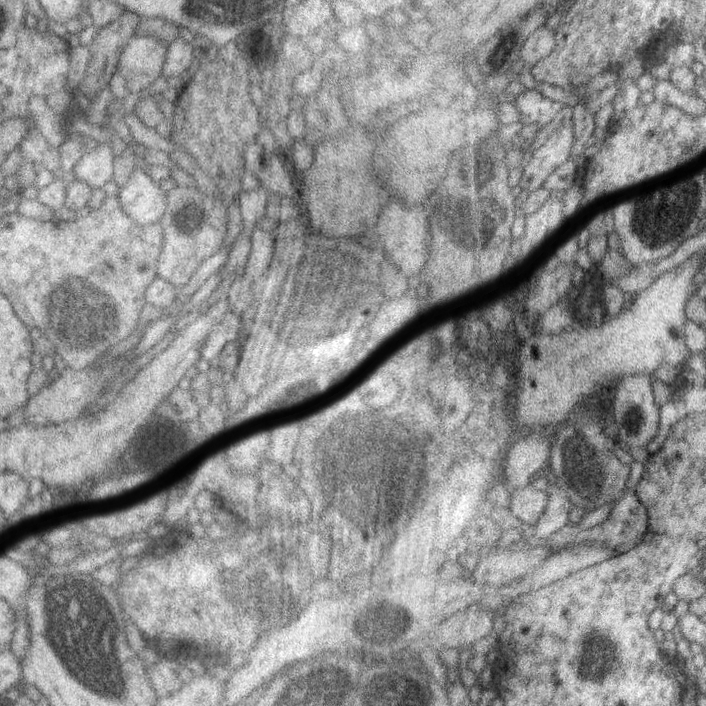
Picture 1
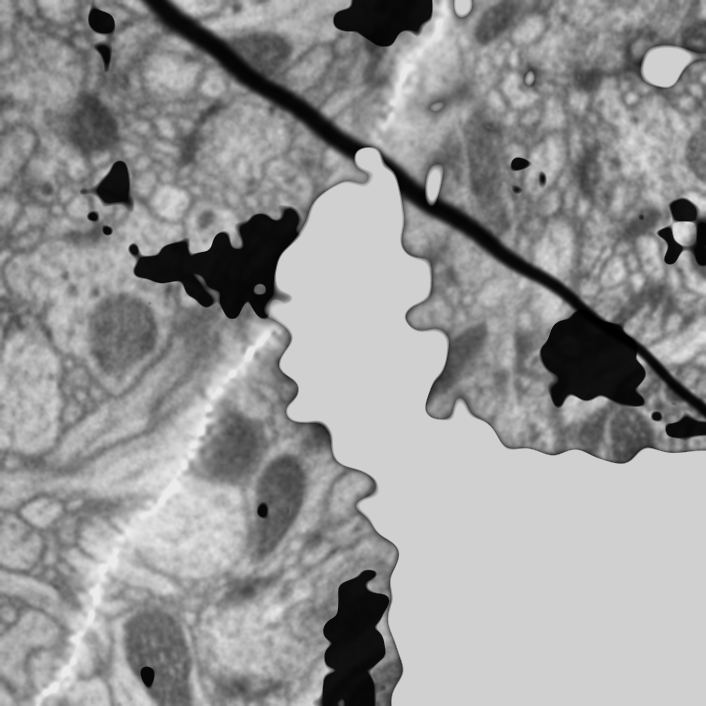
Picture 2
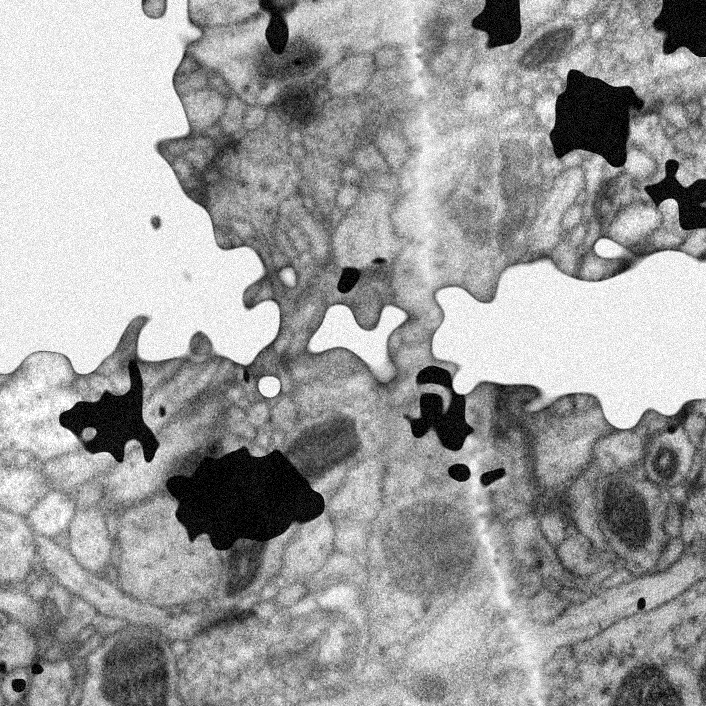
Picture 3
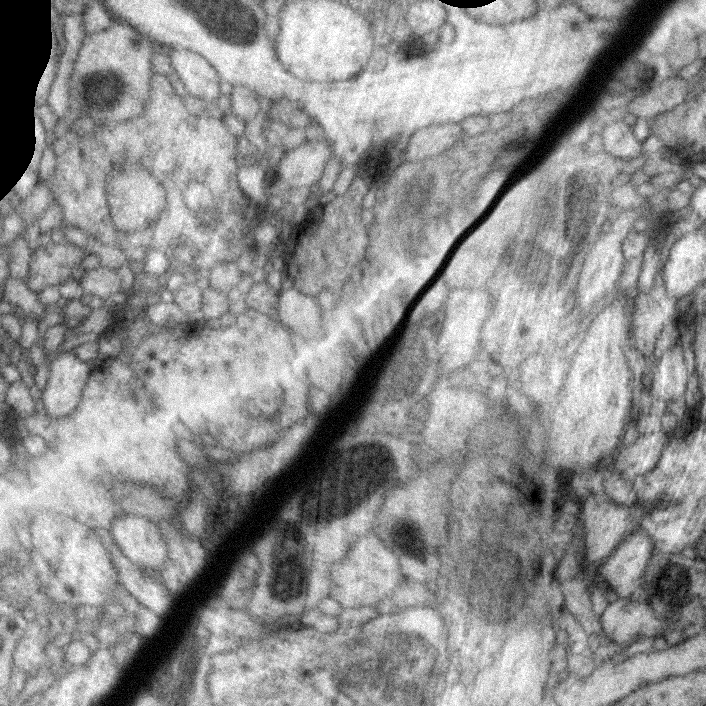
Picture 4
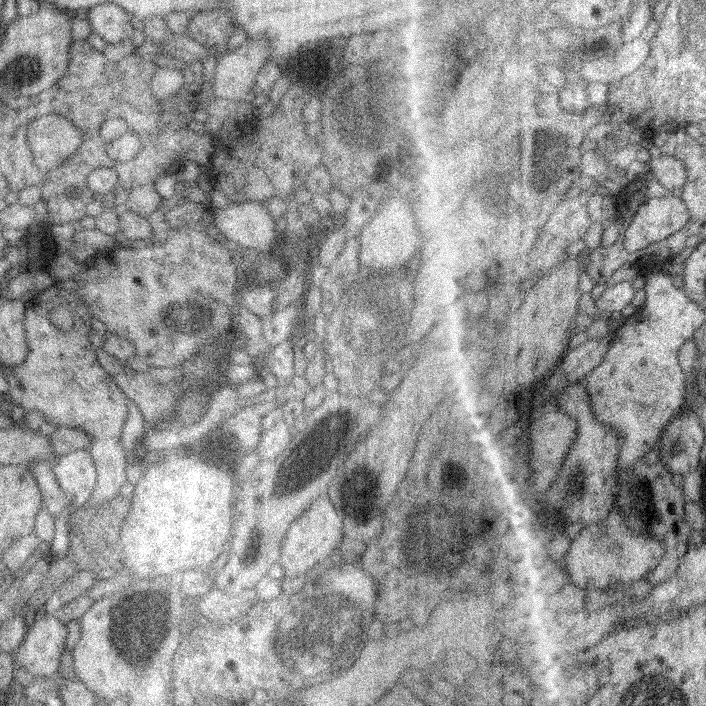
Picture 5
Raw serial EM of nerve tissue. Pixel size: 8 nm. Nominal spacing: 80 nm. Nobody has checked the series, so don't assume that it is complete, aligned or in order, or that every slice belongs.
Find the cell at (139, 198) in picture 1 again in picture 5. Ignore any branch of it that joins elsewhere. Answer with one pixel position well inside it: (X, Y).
(247, 224)

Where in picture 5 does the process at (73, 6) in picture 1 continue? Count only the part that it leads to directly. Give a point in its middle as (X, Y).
(112, 25)

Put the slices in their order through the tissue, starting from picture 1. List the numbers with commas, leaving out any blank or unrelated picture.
1, 2, 3, 4, 5

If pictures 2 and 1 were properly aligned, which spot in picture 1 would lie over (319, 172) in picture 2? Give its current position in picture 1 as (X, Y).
(296, 173)

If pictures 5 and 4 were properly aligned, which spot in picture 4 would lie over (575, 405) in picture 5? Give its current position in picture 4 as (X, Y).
(622, 504)

